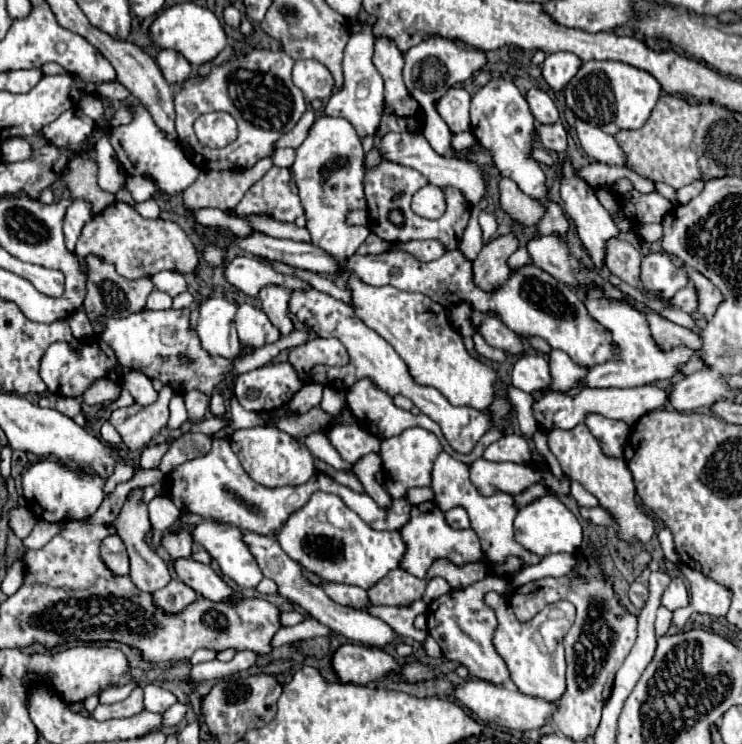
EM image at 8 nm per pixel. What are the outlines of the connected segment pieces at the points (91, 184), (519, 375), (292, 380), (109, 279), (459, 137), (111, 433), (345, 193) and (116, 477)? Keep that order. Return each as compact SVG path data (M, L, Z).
M74 156L62 172L72 200L84 200L92 206L92 214L102 212L116 198L110 192L104 192L96 182L96 162L90 156Z
M524 354L514 362L512 368L512 386L524 392L544 390L550 384L548 362L540 354Z
M270 362L252 372L240 374L234 382L234 396L242 408L272 412L282 408L304 386L288 362Z
M86 256L84 258L84 268L86 268L86 298L84 298L84 308L88 316L104 314L112 318L128 316L134 312L140 312L146 306L146 298L152 292L152 280L150 278L138 278L138 280L128 280L120 276L114 266L100 256Z
M470 130L452 136L452 148L456 152L460 152L460 154L466 154L474 146L474 142L476 142L476 138L474 138L474 134Z
M104 422L102 424L102 428L100 428L100 438L102 438L102 442L106 442L106 444L110 444L112 448L116 446L122 446L122 440L120 440L120 434L116 432L116 428L112 426L112 424L108 424L108 422Z
M318 116L306 140L296 150L292 174L298 186L300 202L306 210L306 228L312 234L312 244L330 252L334 258L338 258L338 262L352 256L370 234L368 228L346 224L346 216L352 210L366 208L364 172L364 150L354 126L344 118Z
M114 464L112 476L106 480L106 494L110 494L110 492L116 488L116 484L130 480L132 474L134 474L134 472L132 472L132 468L130 468L128 464Z

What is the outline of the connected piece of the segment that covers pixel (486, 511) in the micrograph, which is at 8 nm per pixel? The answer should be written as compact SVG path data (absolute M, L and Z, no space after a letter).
M442 452L434 460L432 490L434 490L434 500L442 512L448 512L454 506L462 506L468 512L470 522L472 522L472 530L480 538L480 546L482 546L486 562L502 564L502 560L506 560L506 556L518 556L520 560L526 560L526 564L538 564L540 558L536 554L528 552L526 548L522 548L514 540L512 522L514 522L514 516L518 512L518 508L514 506L514 498L506 492L494 492L492 496L482 496L480 490L476 490L472 480L470 480L470 466L468 464L462 464L458 460L454 460L450 454Z

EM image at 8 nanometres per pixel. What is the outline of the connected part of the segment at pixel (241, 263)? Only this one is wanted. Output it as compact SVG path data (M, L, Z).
M236 256L224 264L224 278L248 296L258 296L260 288L268 284L284 284L288 290L308 286L296 276L282 276L272 266L264 266L260 260L244 256Z

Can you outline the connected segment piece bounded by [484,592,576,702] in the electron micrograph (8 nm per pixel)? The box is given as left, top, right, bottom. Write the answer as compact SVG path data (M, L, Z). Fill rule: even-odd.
M488 592L484 596L484 600L490 608L494 608L496 618L498 618L498 626L492 636L492 644L494 644L496 652L502 656L502 660L506 662L506 666L510 670L510 680L518 686L518 690L522 694L542 698L548 702L558 700L566 690L566 678L564 678L566 662L564 662L562 638L574 624L576 608L570 602L556 602L556 604L546 606L532 620L520 622L512 612L510 594Z

